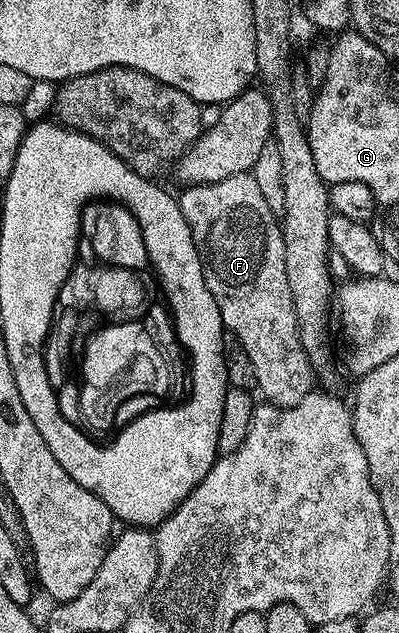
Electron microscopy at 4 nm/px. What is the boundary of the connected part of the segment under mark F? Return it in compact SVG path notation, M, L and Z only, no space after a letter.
M251 172L246 174L235 174L230 176L226 180L218 180L217 182L205 182L202 186L189 186L187 188L181 189L181 194L178 194L178 201L180 204L180 211L184 217L184 225L190 228L192 233L192 239L196 245L196 250L200 253L200 264L202 267L202 281L206 284L206 288L214 296L214 300L218 304L218 312L220 313L220 319L224 321L225 331L230 332L230 334L237 339L240 343L241 348L244 350L246 356L249 358L249 362L252 365L251 377L256 380L256 386L265 394L267 401L274 406L293 406L294 404L302 401L307 394L313 393L314 386L312 386L312 373L314 373L314 367L311 362L308 361L308 353L304 350L304 345L300 343L300 333L296 331L296 313L294 312L294 306L292 304L292 297L290 296L290 286L286 280L286 264L284 263L284 236L282 233L281 223L278 221L277 215L273 214L270 208L267 207L265 200L262 200L262 195L260 189L258 189L257 181L254 180L254 176Z

